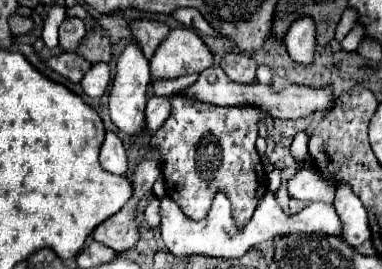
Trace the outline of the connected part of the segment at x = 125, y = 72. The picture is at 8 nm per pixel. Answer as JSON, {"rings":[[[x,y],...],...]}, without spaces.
{"rings":[[[130,44],[124,48],[124,52],[118,58],[118,66],[116,66],[116,78],[110,90],[110,118],[114,122],[114,126],[128,134],[128,136],[146,136],[146,122],[144,122],[144,106],[146,106],[146,88],[148,88],[148,80],[150,80],[150,68],[148,68],[148,60],[144,58],[140,46]]]}

